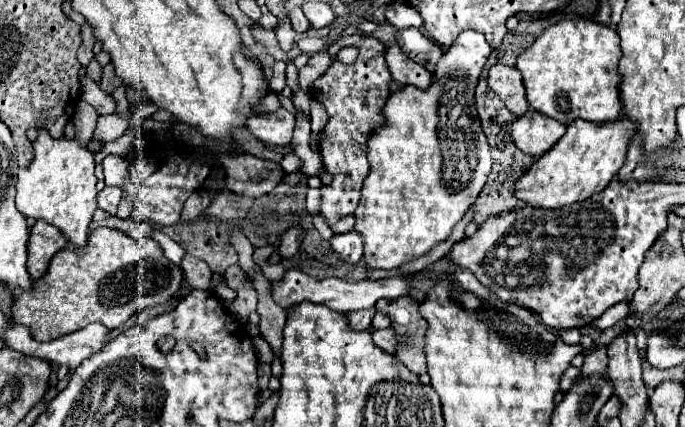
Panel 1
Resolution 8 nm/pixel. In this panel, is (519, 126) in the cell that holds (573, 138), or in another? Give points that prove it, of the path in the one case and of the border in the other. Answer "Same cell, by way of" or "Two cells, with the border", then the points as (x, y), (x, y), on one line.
Two cells, with the border (535, 160), (538, 160), (544, 153), (546, 153), (546, 151), (549, 151), (560, 140), (560, 137), (562, 137), (562, 135), (566, 133), (567, 126)

